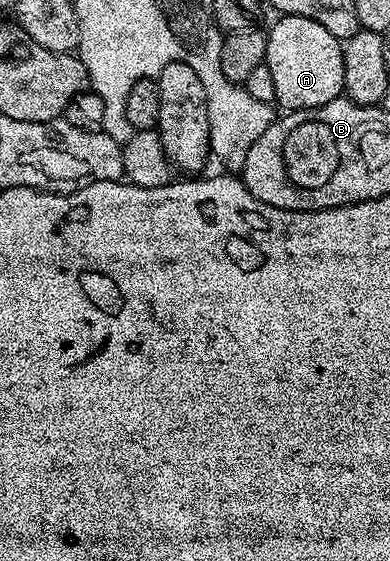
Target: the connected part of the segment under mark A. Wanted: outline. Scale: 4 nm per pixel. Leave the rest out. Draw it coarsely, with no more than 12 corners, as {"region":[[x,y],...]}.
{"region":[[277,17],[266,65],[282,110],[344,92],[343,41],[320,22]]}

